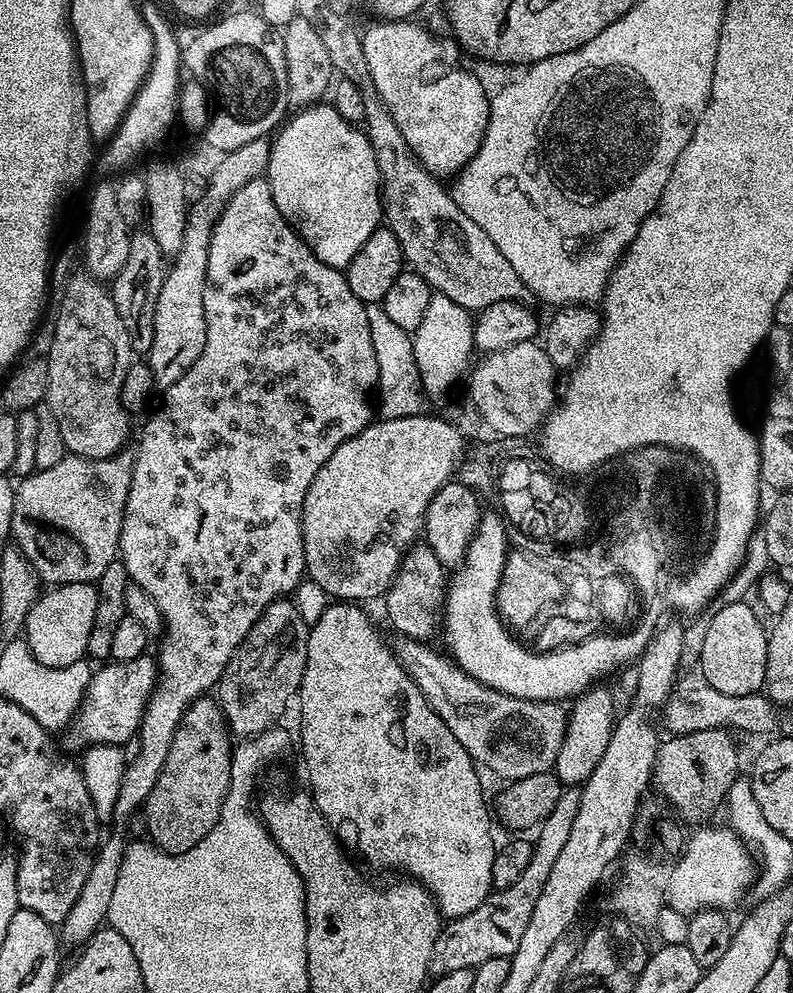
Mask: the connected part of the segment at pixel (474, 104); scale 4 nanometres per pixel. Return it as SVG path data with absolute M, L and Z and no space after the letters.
M381 19L376 23L380 24L372 24L366 30L364 28L362 37L366 63L378 94L394 116L402 138L426 171L439 178L455 177L480 149L488 125L490 99L480 84L480 77L459 68L461 53L451 39L439 40L438 37L431 36L426 29L412 24L416 22L408 20Z

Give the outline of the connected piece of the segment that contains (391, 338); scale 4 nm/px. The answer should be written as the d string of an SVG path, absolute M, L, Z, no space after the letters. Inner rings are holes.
M381 303L365 305L367 310L367 318L370 325L371 344L375 350L375 365L378 366L380 374L380 412L378 414L381 419L389 420L390 418L402 418L423 415L425 406L428 406L428 399L422 386L421 374L418 373L417 362L414 360L414 350L412 336L402 330L400 326L395 325L389 317Z

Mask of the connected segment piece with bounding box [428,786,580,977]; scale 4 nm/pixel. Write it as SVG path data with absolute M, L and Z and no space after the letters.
M565 787L564 793L554 802L554 810L541 820L534 836L534 851L530 866L522 870L522 878L508 888L493 891L487 900L465 916L457 916L443 925L438 942L434 942L434 950L430 954L429 973L433 977L448 976L454 970L470 968L475 970L486 958L511 958L518 950L518 941L526 930L526 922L530 922L530 914L534 911L534 902L538 902L538 894L542 894L542 882L550 875L558 853L570 839L570 830L574 826L574 818L578 818L580 805L580 788Z

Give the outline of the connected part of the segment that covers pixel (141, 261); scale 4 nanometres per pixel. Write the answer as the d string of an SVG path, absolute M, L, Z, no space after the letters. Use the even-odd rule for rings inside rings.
M137 231L131 233L129 257L116 279L111 281L110 291L114 306L118 306L122 326L126 326L126 334L130 334L133 353L147 354L150 342L154 342L154 306L164 285L166 255L159 249L149 231Z

